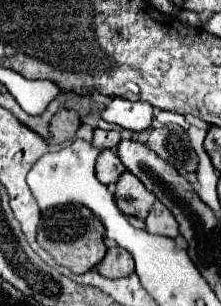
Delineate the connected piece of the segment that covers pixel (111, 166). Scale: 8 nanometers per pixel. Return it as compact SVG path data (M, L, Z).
M110 149L102 151L98 155L98 161L96 161L96 177L98 181L102 181L104 185L110 185L110 183L116 183L118 177L124 173L124 165L122 161L118 159L118 155Z

